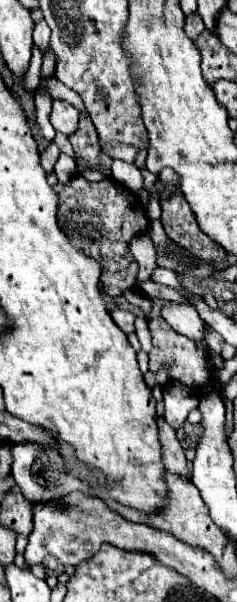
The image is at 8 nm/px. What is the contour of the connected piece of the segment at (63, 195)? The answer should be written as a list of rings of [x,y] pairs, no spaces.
[[[74,176],[66,184],[56,184],[54,192],[58,194],[60,230],[78,250],[82,250],[102,266],[100,292],[108,296],[120,296],[124,290],[134,288],[138,264],[128,252],[128,242],[150,228],[140,198],[116,180],[90,182],[82,176]]]

